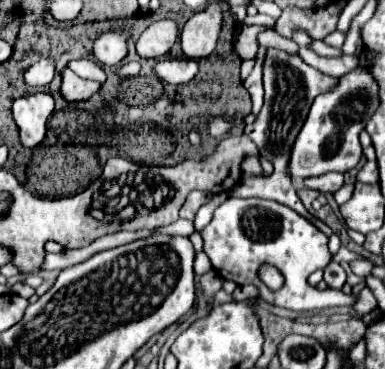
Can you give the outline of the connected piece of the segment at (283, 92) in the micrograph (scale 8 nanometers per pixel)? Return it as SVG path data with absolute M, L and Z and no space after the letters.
M280 49L266 51L262 73L264 73L264 79L262 79L264 81L264 105L262 105L260 113L256 115L256 121L252 125L246 125L244 135L252 137L252 141L256 143L258 157L264 157L274 163L274 173L272 173L272 177L264 177L264 179L248 179L248 193L242 193L242 183L234 185L228 193L232 197L244 197L244 199L248 199L248 197L272 199L272 201L278 201L278 203L294 209L296 213L300 213L302 217L306 217L312 223L322 223L318 217L314 217L302 205L302 201L292 185L292 179L288 177L288 157L292 153L296 133L300 133L314 97L328 91L332 85L336 85L338 79L328 77L322 71L314 69L312 65L304 63L298 53L288 55L286 51L280 51Z

